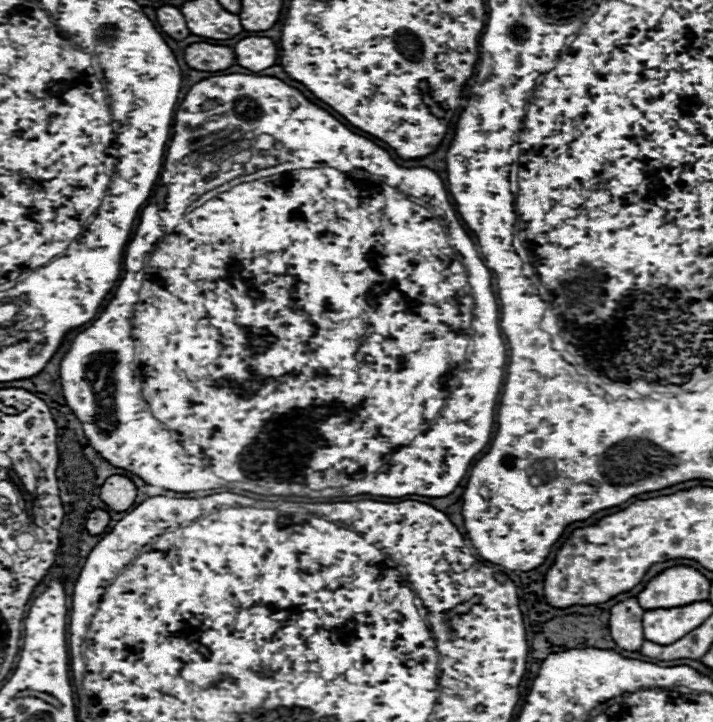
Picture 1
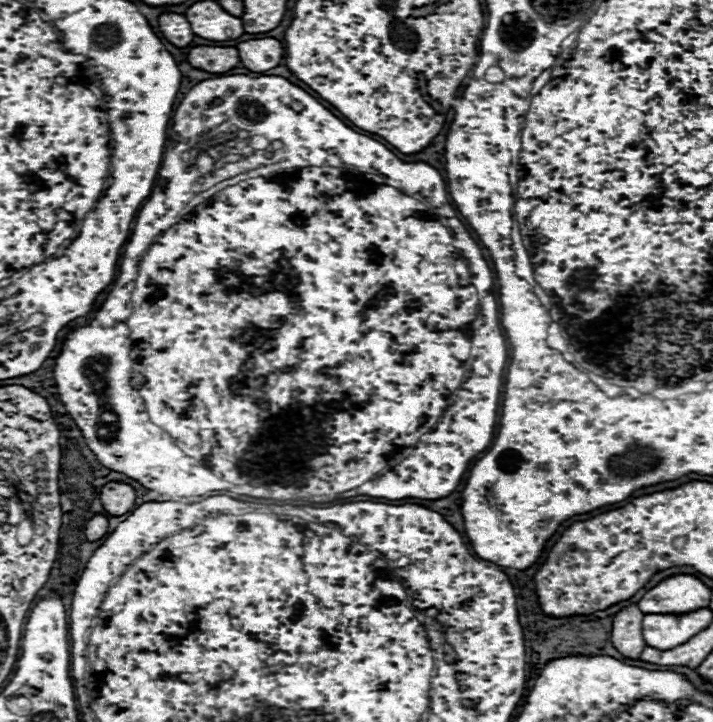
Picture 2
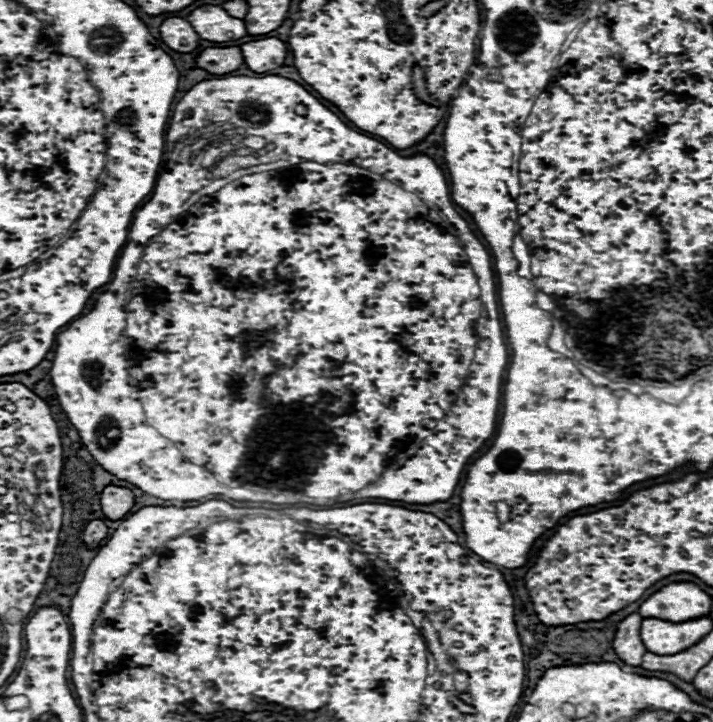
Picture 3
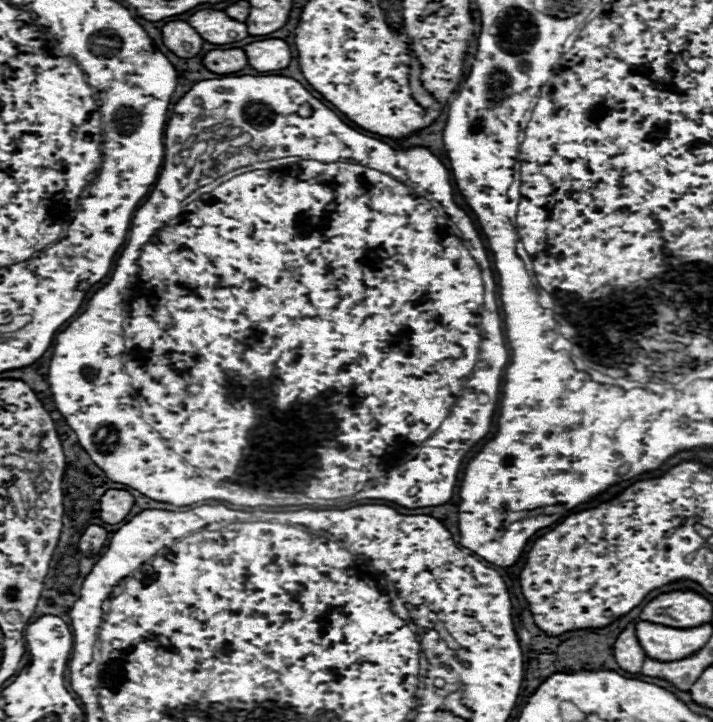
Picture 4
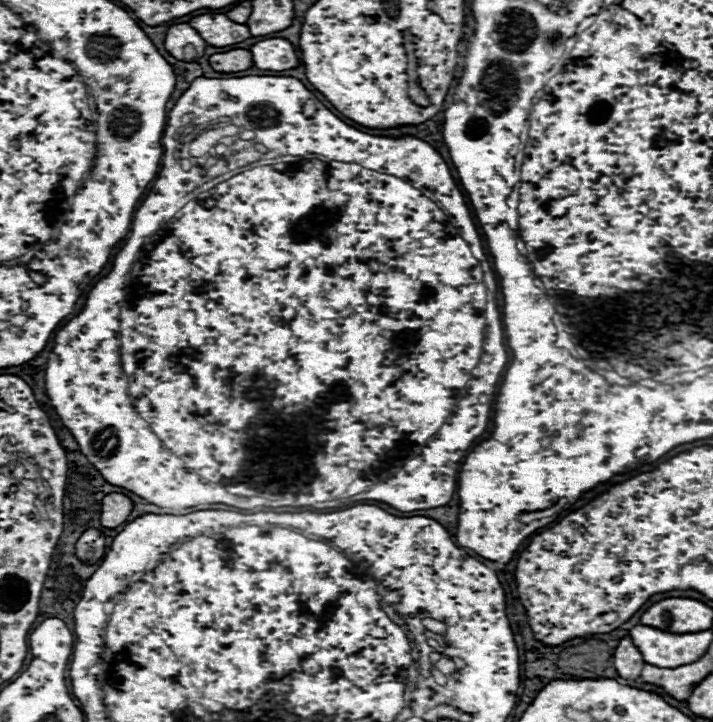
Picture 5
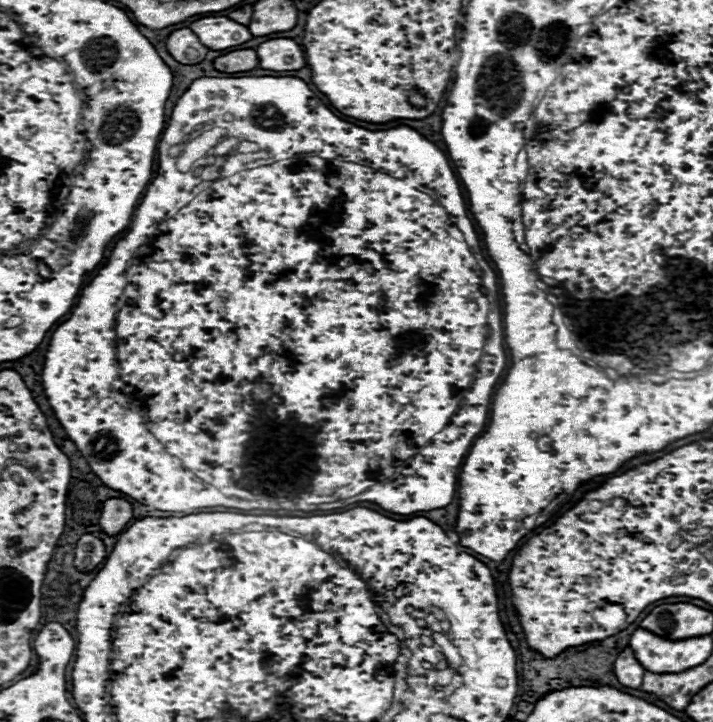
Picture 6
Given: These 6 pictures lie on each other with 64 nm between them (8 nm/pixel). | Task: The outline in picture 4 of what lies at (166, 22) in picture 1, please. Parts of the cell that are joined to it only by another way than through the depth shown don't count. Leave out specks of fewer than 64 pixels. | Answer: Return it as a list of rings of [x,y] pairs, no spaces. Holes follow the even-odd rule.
[[[168,22],[162,28],[162,38],[164,44],[170,52],[174,52],[180,58],[194,58],[200,54],[204,40],[200,34],[188,24],[188,22]]]

